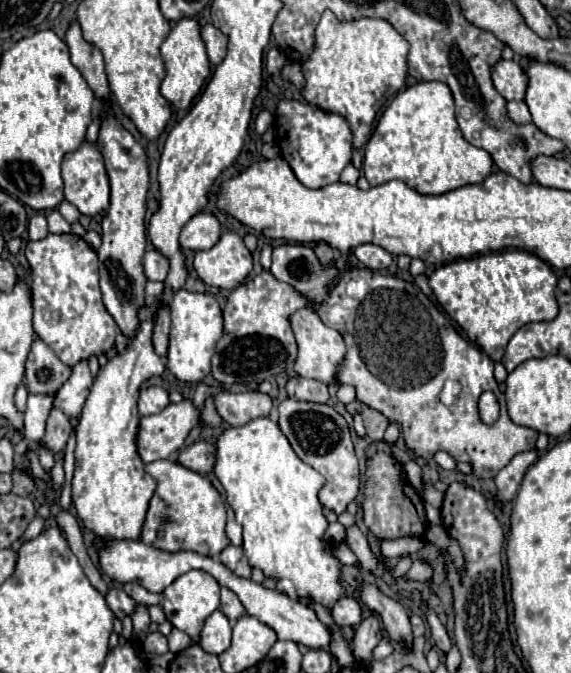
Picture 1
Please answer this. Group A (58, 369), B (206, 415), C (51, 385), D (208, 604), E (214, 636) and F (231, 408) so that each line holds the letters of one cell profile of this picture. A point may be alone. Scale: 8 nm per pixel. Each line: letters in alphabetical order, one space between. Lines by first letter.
A C
B
D
E
F

